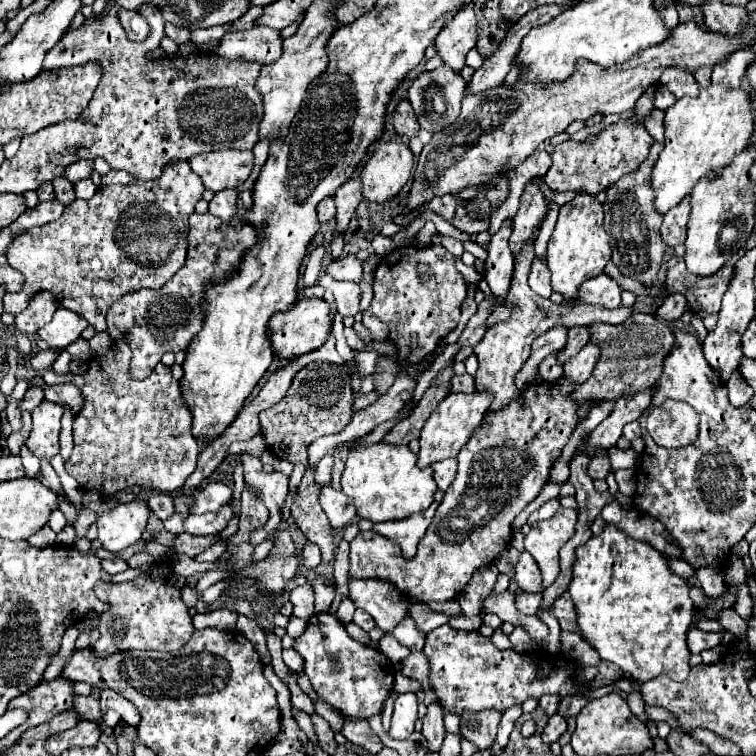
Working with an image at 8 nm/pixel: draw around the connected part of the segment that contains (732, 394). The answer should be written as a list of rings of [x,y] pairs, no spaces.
[[[733,372],[733,376],[727,380],[725,388],[727,388],[727,392],[729,392],[729,402],[731,402],[735,408],[747,404],[749,398],[753,396],[753,390],[745,384],[745,380],[741,380],[741,376],[737,376],[737,372]]]

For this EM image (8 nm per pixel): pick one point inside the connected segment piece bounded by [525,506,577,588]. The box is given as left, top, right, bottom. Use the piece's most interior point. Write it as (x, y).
(543, 542)

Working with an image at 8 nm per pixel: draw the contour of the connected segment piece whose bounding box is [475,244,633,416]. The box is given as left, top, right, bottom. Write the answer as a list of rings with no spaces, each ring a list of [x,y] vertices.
[[[529,244],[529,252],[525,252],[525,256],[521,256],[521,260],[515,262],[513,288],[509,290],[509,296],[505,298],[505,304],[509,304],[513,308],[513,316],[501,324],[493,326],[493,328],[487,328],[481,342],[475,346],[475,354],[479,358],[479,370],[475,374],[475,388],[477,388],[477,392],[489,392],[493,396],[493,402],[487,410],[487,416],[491,416],[497,410],[501,410],[503,406],[507,406],[509,400],[513,400],[513,396],[521,394],[521,390],[515,386],[515,374],[521,370],[523,362],[531,354],[531,342],[537,336],[545,334],[549,328],[559,326],[559,324],[567,326],[567,328],[585,326],[589,322],[621,324],[621,320],[625,320],[633,314],[633,308],[625,308],[625,306],[609,312],[607,308],[593,308],[587,304],[577,304],[577,306],[553,304],[551,300],[537,296],[527,284],[527,274],[529,274],[529,266],[531,266],[533,256],[535,256],[533,244]]]

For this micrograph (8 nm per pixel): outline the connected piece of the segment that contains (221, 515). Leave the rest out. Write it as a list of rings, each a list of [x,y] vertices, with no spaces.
[[[225,506],[225,508],[221,508],[219,512],[213,512],[213,514],[201,514],[201,516],[189,514],[187,520],[185,520],[185,532],[193,534],[193,536],[219,534],[221,530],[225,530],[231,516],[233,516],[231,506]]]

